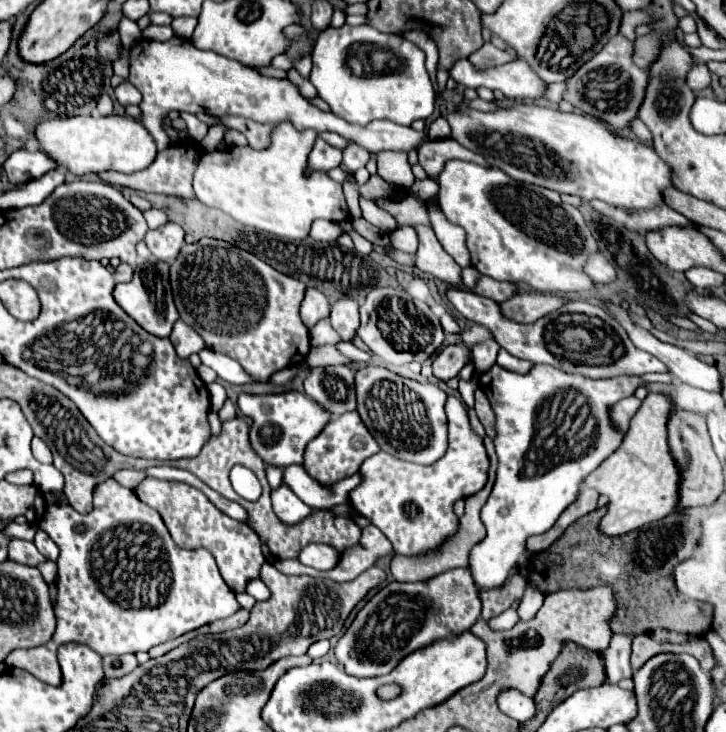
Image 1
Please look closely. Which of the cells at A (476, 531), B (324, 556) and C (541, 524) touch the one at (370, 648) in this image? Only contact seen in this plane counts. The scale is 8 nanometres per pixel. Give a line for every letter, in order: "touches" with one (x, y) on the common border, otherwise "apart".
A: touches (431, 576)
B: apart
C: touches (473, 578)

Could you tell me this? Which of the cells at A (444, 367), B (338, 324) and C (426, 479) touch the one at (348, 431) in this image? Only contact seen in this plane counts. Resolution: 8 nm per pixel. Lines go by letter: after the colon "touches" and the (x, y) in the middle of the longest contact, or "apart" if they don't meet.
A: apart
B: apart
C: touches (366, 459)

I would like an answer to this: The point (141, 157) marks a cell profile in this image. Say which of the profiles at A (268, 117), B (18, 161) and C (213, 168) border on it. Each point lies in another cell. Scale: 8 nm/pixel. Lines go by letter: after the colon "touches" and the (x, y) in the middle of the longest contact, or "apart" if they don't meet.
A: touches (149, 133)
B: touches (49, 155)
C: apart

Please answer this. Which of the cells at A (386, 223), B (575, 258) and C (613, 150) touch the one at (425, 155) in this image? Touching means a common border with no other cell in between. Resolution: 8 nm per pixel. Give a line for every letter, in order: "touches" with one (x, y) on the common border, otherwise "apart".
A: apart
B: touches (462, 160)
C: touches (470, 150)

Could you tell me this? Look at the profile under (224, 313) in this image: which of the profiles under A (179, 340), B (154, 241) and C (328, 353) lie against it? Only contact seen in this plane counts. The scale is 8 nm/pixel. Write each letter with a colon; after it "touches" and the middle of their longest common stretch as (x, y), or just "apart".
A: touches (195, 330)
B: touches (178, 253)
C: touches (308, 355)

